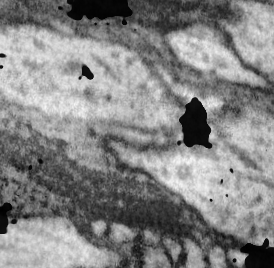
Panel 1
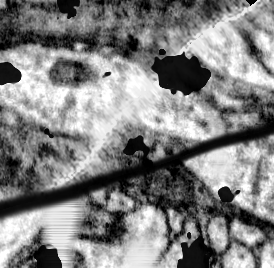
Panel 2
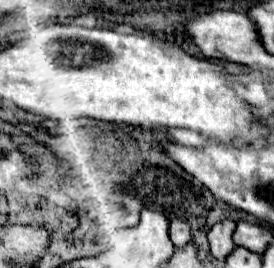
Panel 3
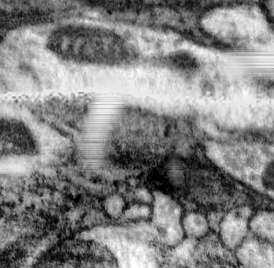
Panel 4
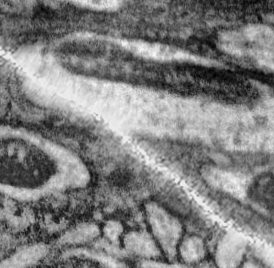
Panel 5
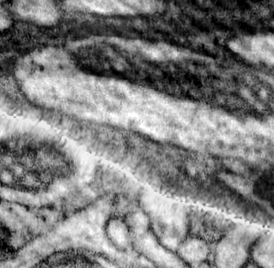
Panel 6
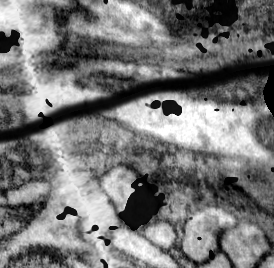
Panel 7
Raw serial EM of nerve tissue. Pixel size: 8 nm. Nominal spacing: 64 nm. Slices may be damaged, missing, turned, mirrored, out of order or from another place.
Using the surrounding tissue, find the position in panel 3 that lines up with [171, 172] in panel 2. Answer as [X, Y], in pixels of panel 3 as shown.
[170, 181]

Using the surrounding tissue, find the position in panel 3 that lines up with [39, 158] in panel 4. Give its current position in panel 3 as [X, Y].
[32, 179]

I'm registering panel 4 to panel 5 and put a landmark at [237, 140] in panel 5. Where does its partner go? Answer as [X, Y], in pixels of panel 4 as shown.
[253, 121]

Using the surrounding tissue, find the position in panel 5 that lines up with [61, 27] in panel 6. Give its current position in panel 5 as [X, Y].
[61, 27]

